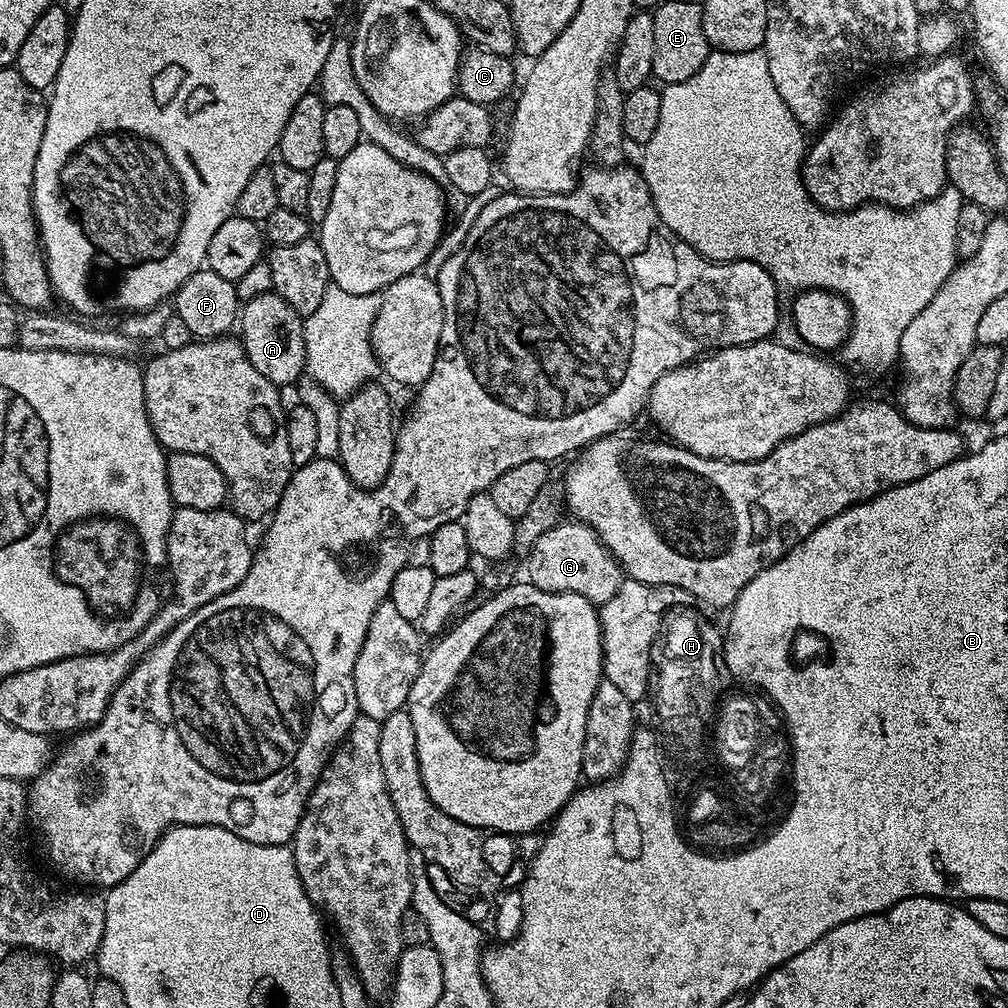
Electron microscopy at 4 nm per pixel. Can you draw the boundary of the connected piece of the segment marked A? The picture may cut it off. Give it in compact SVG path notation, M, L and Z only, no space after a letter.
M271 291L243 301L238 313L238 339L246 350L246 358L262 378L270 378L278 386L295 385L305 375L306 342L304 317L300 316L278 293Z

